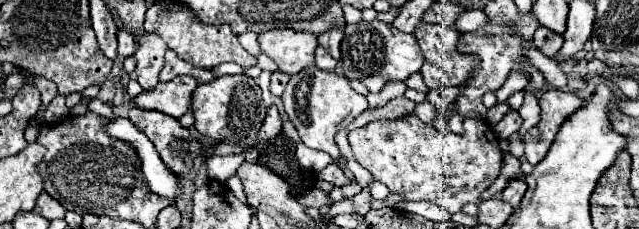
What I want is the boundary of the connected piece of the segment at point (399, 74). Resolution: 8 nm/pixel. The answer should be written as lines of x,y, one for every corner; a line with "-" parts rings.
361,21
357,25
347,25
341,43
341,65
349,79
359,79
371,93
383,89
389,81
407,81
423,65
423,55
419,51
417,39
411,33
397,31
393,25
381,21

